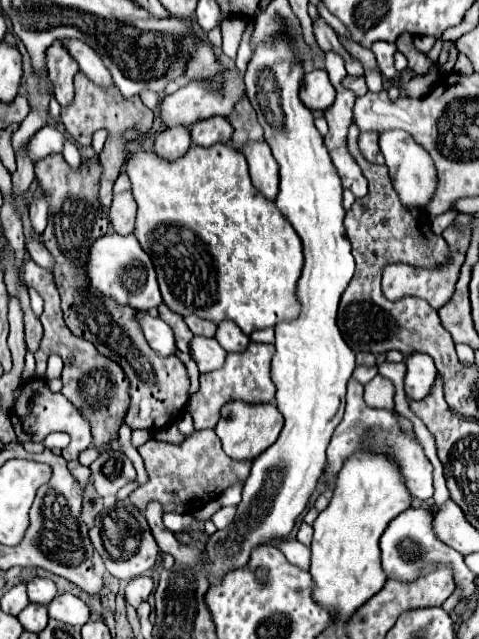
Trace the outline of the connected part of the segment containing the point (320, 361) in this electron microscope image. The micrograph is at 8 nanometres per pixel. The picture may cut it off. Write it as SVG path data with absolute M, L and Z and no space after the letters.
M269 41L269 45L263 45L253 53L253 59L249 61L249 67L245 73L247 97L253 109L257 111L257 119L261 127L265 129L265 141L269 143L273 157L279 163L281 183L279 183L279 193L275 203L285 213L285 217L289 219L297 235L301 237L305 263L295 291L295 297L301 305L299 317L281 321L279 325L275 325L277 351L271 361L271 377L277 387L277 395L275 395L277 409L283 413L285 425L279 439L253 461L253 469L245 481L245 493L243 493L241 505L237 505L237 517L233 525L209 537L209 561L213 565L213 577L209 577L211 585L217 585L217 581L221 581L221 577L227 571L243 567L249 561L253 547L267 543L271 539L287 537L289 531L295 527L295 519L305 509L309 495L313 493L321 477L321 471L325 467L325 449L329 445L329 439L335 427L343 418L347 383L355 369L355 353L349 349L349 345L339 333L339 327L335 325L339 297L345 291L355 271L351 243L345 237L345 229L343 229L343 217L345 217L345 209L341 205L343 187L331 163L331 157L323 145L323 137L313 125L313 115L299 99L301 79L303 79L303 67L297 65L297 61L293 61L293 55L289 53L289 49L285 49L285 45L273 45L273 41Z

